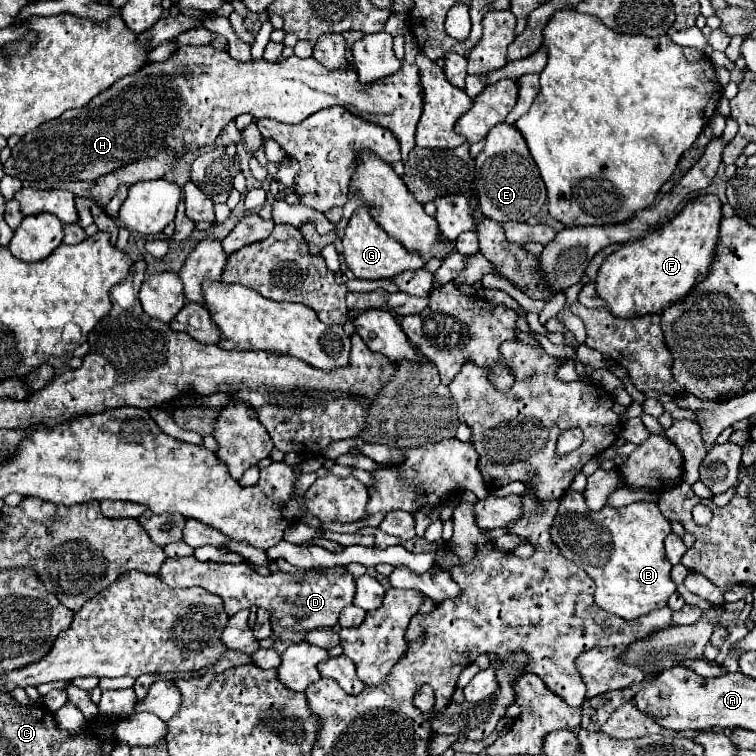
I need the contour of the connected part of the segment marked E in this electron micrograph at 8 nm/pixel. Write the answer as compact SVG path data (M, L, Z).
M497 124L485 138L485 148L475 158L475 190L481 212L503 224L509 220L527 222L535 216L547 200L545 184L533 162L533 156L525 144L525 138L513 124Z

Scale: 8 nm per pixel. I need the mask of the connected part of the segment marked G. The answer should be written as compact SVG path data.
M365 206L361 210L353 212L353 216L345 228L343 256L345 256L347 268L355 274L355 278L363 278L363 280L393 278L399 272L419 270L425 266L425 260L421 260L419 256L413 256L411 252L405 252L405 248L401 248L401 244L397 244L397 240L385 236L385 230L379 224L375 224L375 220L369 214L369 208L365 208Z

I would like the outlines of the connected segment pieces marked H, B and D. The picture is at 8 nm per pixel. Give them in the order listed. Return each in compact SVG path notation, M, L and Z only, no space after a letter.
M407 32L403 66L393 76L377 80L377 84L361 84L353 68L329 70L315 58L291 56L273 64L265 60L239 62L231 58L225 50L217 50L213 46L185 46L179 48L169 60L147 64L143 70L117 80L117 84L95 96L87 106L67 110L59 118L41 124L41 128L35 128L33 132L29 132L29 136L23 136L11 148L11 156L1 164L1 168L7 176L19 178L23 186L49 190L49 186L45 184L97 180L117 168L123 168L125 164L151 158L161 148L173 148L179 156L191 150L199 150L207 144L213 144L219 132L241 114L251 114L257 120L269 118L297 124L311 114L337 104L363 120L375 122L391 130L401 144L401 158L405 162L409 150L415 146L415 128L423 112L423 88L419 82L419 68L415 64L417 52L417 42L413 34Z
M575 490L565 492L551 524L551 542L593 578L595 604L625 620L663 608L677 590L669 576L673 564L665 558L663 548L667 534L671 534L671 522L655 502L635 502L623 508L605 506L593 512L587 508L583 492Z
M195 556L187 558L167 558L157 572L157 578L169 588L191 588L201 586L211 594L223 598L225 612L229 616L237 614L243 608L265 608L273 616L273 632L283 630L315 630L315 628L331 628L337 624L339 612L353 602L355 596L355 578L349 572L341 572L347 568L313 568L303 574L289 574L289 572L275 572L269 576L261 576L251 564L219 564L219 562L201 562Z

